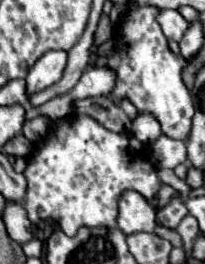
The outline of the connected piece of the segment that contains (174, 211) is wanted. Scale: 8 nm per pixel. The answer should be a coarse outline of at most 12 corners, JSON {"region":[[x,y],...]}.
{"region":[[177,194],[157,210],[165,228],[177,228],[187,216],[185,196]]}

